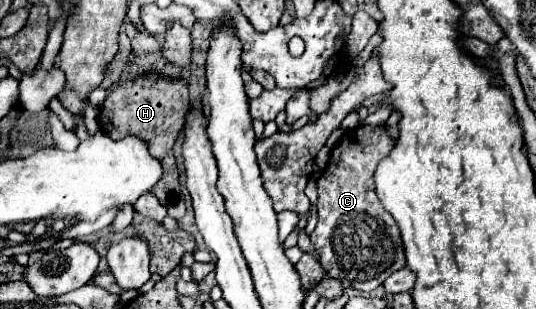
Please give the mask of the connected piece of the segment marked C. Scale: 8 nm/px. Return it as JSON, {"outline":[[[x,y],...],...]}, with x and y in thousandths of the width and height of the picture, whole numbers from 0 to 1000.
{"outline":[[[664,411],[619,482],[616,528],[593,579],[593,728],[578,761],[582,793],[616,896],[675,948],[709,929],[724,890],[757,858],[743,728],[713,670],[694,579],[701,534],[731,476],[735,450],[720,437],[716,411]]]}

